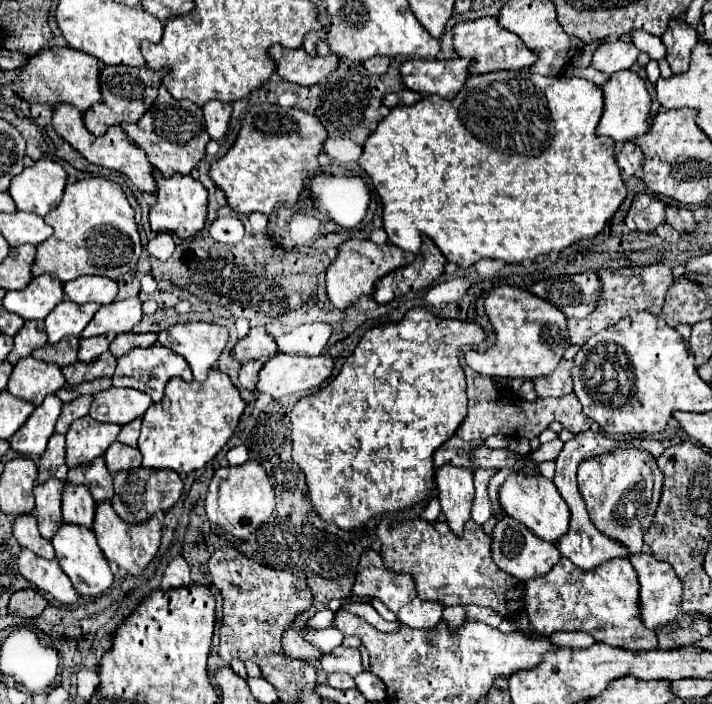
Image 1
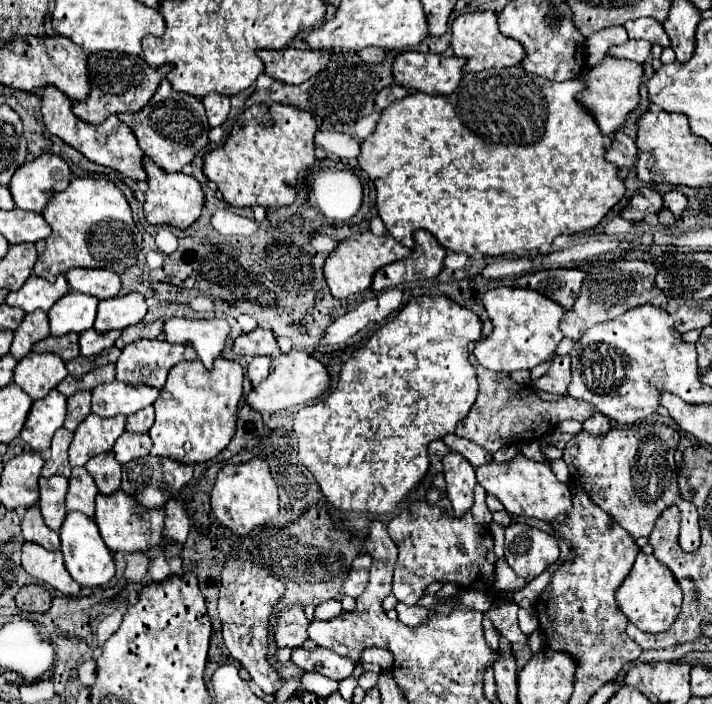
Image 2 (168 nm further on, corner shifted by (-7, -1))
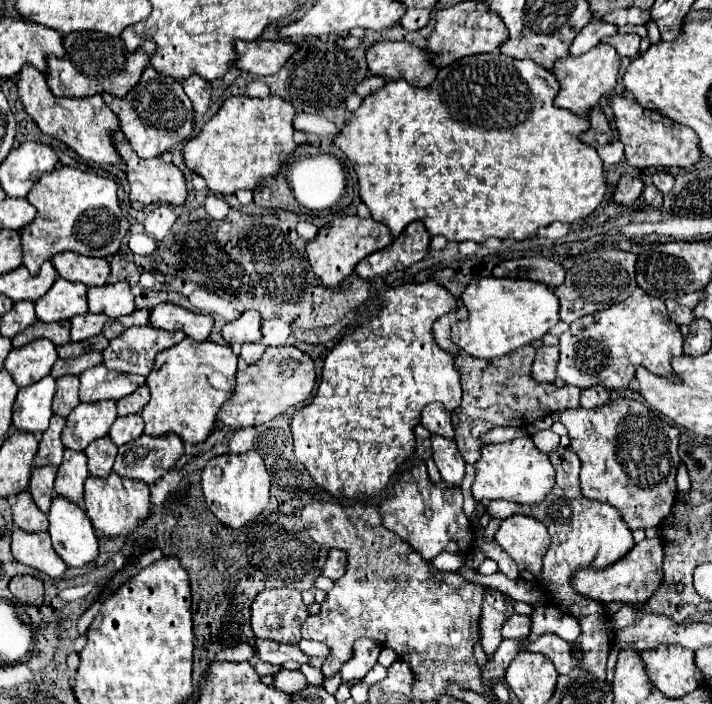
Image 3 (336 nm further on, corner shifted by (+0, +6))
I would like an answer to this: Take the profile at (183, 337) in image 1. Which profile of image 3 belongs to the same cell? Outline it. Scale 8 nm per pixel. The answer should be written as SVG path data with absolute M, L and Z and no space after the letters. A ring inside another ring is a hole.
M158 304L150 310L150 326L160 330L182 330L192 340L202 342L208 338L214 320L208 314L190 312L176 304Z

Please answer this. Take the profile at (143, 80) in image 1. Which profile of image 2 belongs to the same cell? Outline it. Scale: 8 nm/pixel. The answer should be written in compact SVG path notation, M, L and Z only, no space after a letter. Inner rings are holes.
M117 51L89 55L91 95L89 95L89 99L75 103L73 113L91 125L101 125L109 115L137 113L155 95L163 77L165 75L159 67L149 67L145 63L145 59L139 55L125 55L125 53L117 53Z

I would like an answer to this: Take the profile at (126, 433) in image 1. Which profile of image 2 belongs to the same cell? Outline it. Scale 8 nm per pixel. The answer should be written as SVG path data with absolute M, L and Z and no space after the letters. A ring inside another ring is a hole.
M145 407L145 411L137 411L137 415L127 417L127 431L129 433L147 433L153 425L153 407Z

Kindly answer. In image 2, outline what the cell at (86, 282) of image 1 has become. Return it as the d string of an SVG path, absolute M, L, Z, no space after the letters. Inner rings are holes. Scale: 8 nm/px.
M73 269L67 271L67 283L73 291L93 295L97 299L111 299L119 295L121 279L113 271L93 271L93 269Z

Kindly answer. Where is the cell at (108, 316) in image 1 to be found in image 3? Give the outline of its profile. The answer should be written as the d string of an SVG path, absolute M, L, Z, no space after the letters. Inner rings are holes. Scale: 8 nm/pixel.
M116 282L106 286L90 286L88 288L88 304L92 314L106 314L116 320L120 316L134 312L134 294L130 284Z

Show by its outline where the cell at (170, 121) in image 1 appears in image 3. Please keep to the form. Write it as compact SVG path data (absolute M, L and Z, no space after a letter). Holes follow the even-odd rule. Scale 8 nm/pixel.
M148 66L138 84L124 96L116 98L112 94L102 94L106 106L116 114L120 120L120 130L130 142L132 150L138 152L142 158L154 158L168 152L174 144L186 142L192 134L192 120L194 110L190 104L190 98L184 94L178 80L170 76L162 76L152 66Z

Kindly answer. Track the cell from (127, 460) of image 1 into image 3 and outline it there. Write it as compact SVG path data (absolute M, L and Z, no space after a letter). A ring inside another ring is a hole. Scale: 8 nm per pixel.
M128 414L128 416L118 416L116 422L112 424L108 436L116 446L122 446L134 438L138 438L144 432L144 420L140 414Z

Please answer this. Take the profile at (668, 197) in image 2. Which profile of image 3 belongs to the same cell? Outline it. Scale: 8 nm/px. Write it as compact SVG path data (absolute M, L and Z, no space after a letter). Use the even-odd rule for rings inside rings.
M658 170L654 176L652 176L652 182L654 182L654 186L660 190L660 192L670 192L670 188L674 186L674 178L672 178L672 174L668 174L666 170Z

